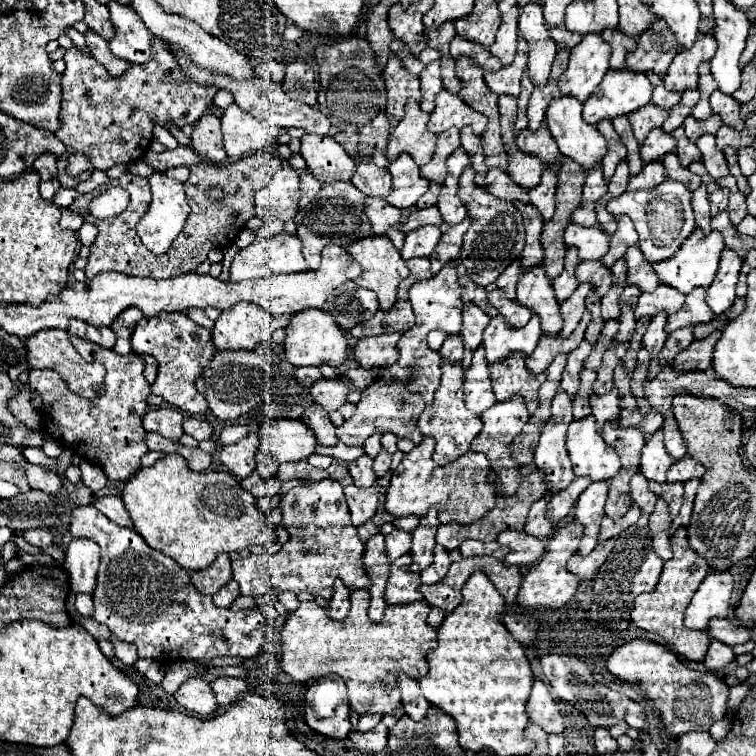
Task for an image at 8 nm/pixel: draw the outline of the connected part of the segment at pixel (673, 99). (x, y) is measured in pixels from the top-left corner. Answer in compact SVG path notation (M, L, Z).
M656 84L654 86L654 94L652 94L652 104L660 106L660 108L672 108L674 104L680 102L680 94L678 92L672 92L672 90L666 90L664 84Z

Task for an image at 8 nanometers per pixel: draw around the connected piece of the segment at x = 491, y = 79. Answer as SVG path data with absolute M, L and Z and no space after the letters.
M520 40L518 42L518 52L512 64L500 68L500 70L484 70L484 80L488 84L488 88L494 94L520 94L520 76L522 70L526 68L528 62L528 42Z

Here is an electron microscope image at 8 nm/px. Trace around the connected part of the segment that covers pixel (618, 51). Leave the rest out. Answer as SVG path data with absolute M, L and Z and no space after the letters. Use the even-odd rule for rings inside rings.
M620 28L612 30L612 58L610 58L610 68L624 68L624 58L628 52L636 48L636 40L628 34L624 34Z

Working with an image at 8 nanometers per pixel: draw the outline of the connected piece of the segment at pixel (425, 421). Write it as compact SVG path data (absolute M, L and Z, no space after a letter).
M442 362L442 378L440 378L440 386L434 394L434 402L430 404L430 408L426 408L420 414L418 420L418 428L420 432L424 432L426 436L432 436L436 440L436 450L434 450L434 460L438 464L448 464L454 458L458 458L460 454L470 450L470 442L476 438L476 434L482 430L482 420L472 416L472 412L468 412L466 404L464 404L464 368L458 362Z

